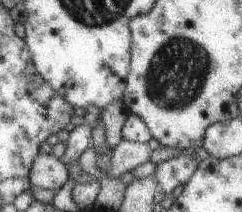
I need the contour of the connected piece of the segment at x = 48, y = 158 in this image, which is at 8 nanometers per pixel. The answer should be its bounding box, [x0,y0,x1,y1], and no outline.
[29,149,68,192]

